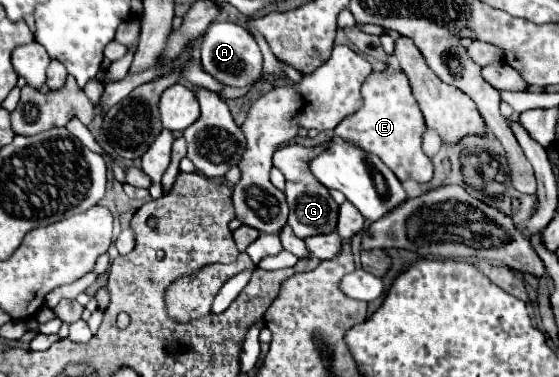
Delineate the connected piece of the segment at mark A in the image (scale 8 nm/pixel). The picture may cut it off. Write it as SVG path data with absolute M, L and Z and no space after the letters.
M214 21L202 35L200 55L202 55L202 67L210 75L214 75L218 81L230 87L246 87L254 83L262 71L262 53L260 53L258 43L242 25L236 25L236 23Z

